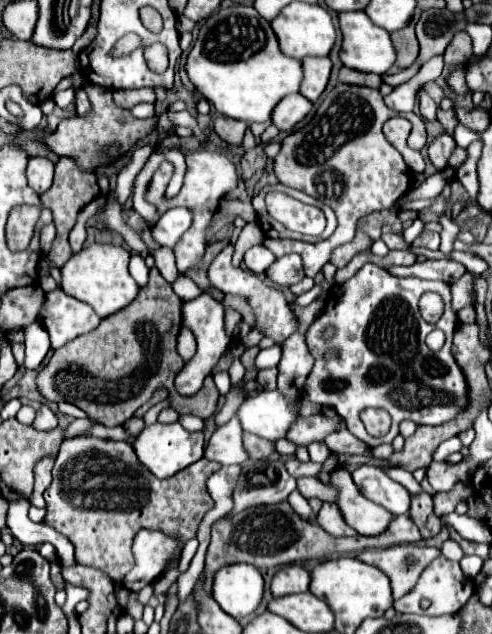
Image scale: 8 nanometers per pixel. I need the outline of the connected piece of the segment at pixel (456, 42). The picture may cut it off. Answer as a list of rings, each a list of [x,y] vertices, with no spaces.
[[[456,32],[446,48],[444,62],[450,66],[458,66],[458,64],[466,64],[470,58],[472,58],[472,42],[468,40],[468,34]]]

